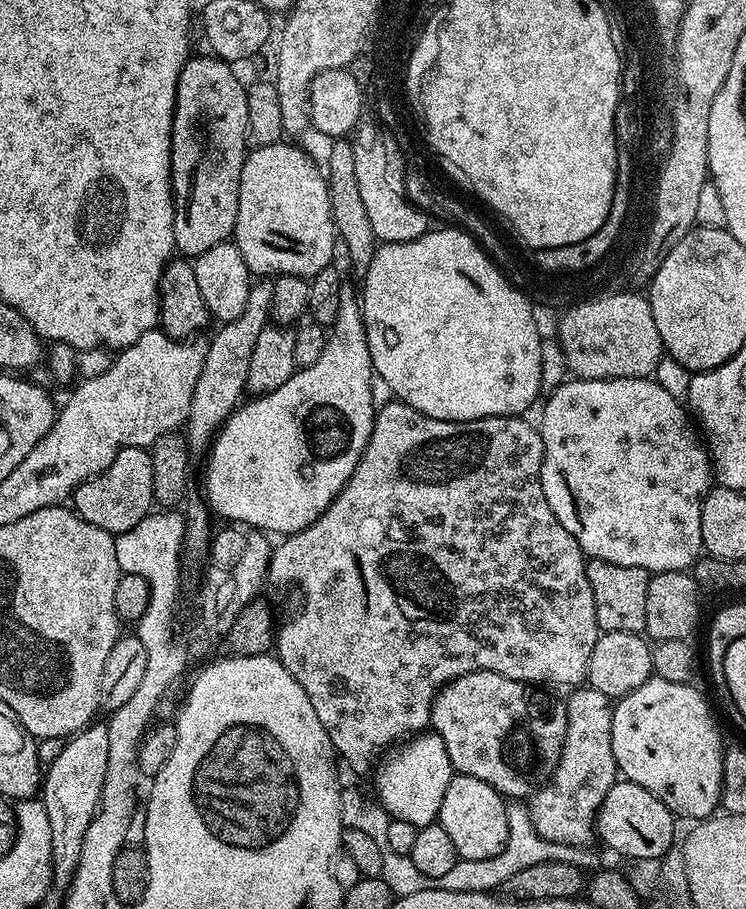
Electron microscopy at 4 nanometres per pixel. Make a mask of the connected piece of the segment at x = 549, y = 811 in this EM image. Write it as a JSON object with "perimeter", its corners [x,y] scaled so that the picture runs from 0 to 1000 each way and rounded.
{"perimeter":[[[773,756],[759,769],[761,798],[751,836],[740,856],[713,872],[705,888],[716,913],[736,926],[787,933],[799,920],[799,897],[820,866],[828,861],[826,835],[820,824],[822,771],[802,759]]]}

